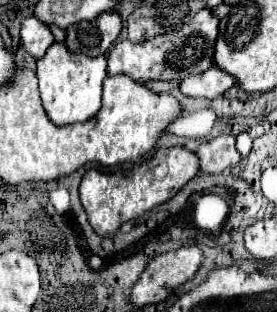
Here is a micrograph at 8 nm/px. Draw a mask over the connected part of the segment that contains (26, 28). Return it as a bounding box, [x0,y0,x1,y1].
[21,17,55,59]

